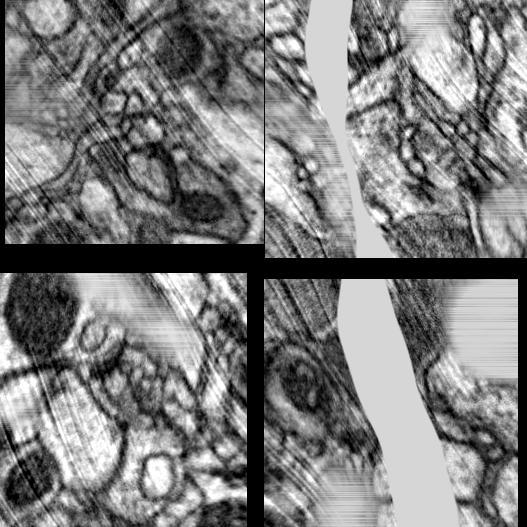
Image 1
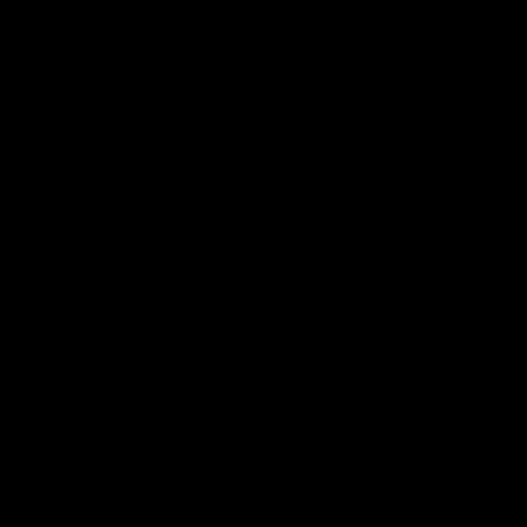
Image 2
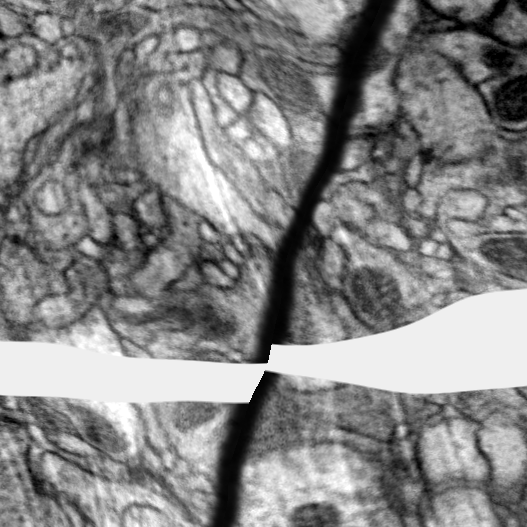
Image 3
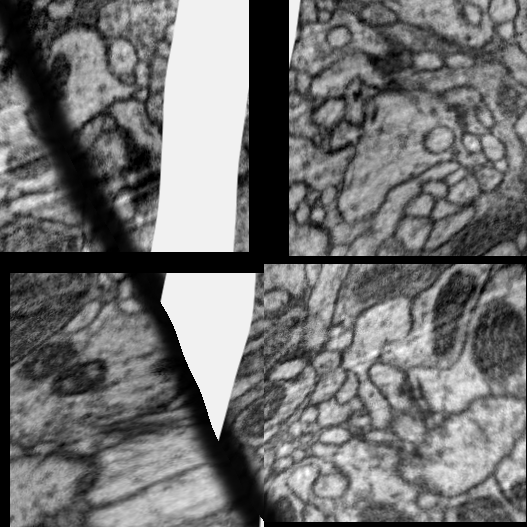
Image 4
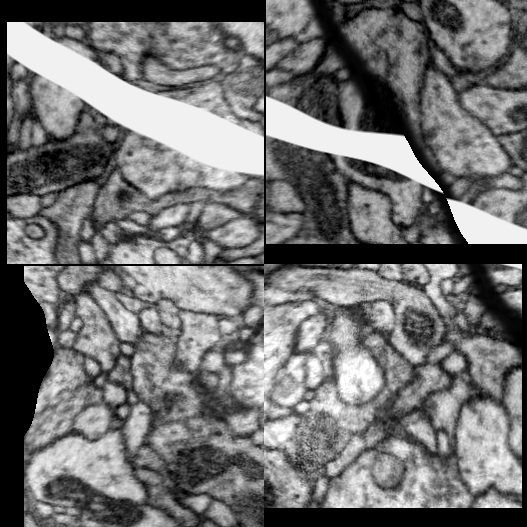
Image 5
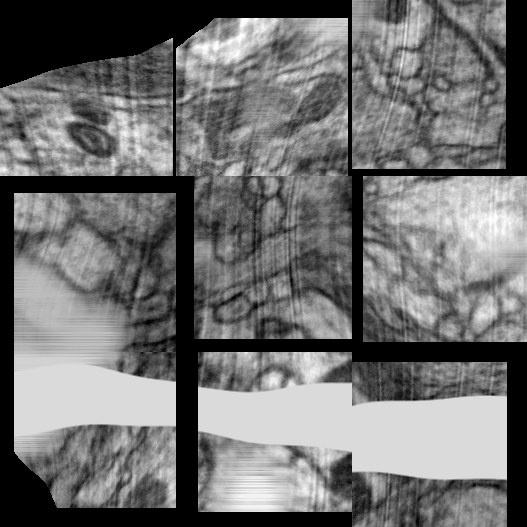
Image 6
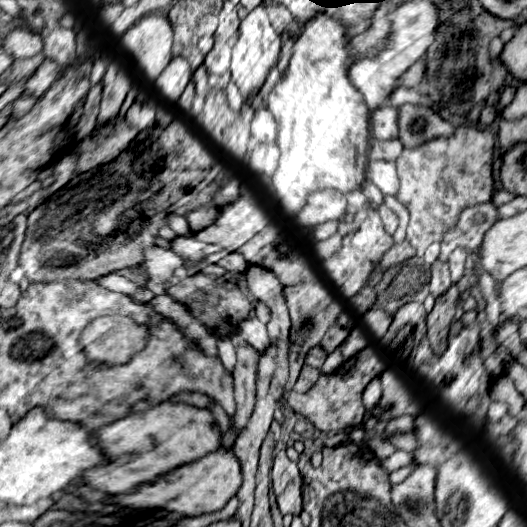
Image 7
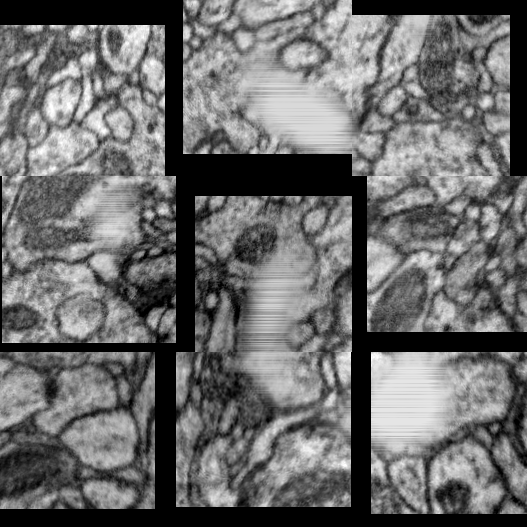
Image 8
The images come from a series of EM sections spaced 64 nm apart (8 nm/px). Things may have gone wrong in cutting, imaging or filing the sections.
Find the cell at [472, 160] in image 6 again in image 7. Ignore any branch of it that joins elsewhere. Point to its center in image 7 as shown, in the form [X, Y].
[287, 44]

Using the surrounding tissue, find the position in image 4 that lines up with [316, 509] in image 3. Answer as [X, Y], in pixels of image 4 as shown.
[96, 375]

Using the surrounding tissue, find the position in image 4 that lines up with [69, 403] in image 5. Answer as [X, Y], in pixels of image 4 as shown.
[136, 28]

